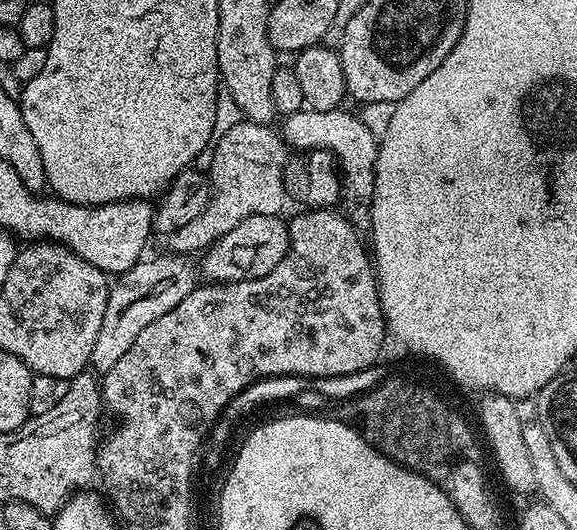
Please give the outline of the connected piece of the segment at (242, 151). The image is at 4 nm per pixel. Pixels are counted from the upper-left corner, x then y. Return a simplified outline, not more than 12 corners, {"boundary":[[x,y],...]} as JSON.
{"boundary":[[273,125],[217,135],[208,204],[165,235],[197,255],[248,216],[278,216],[288,147]]}

